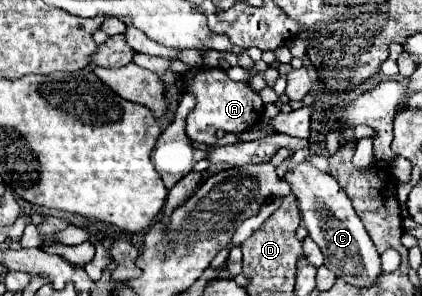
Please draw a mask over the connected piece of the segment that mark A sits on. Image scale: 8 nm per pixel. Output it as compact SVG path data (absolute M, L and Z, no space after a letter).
M192 68L186 72L186 90L196 94L196 108L186 118L186 134L192 138L192 142L204 142L206 146L212 146L216 142L216 130L226 130L232 134L240 134L256 122L260 122L264 114L264 104L260 96L246 84L246 82L234 82L228 78L228 74L220 68Z

